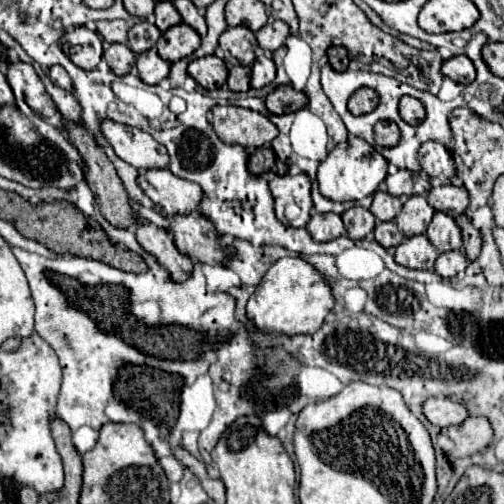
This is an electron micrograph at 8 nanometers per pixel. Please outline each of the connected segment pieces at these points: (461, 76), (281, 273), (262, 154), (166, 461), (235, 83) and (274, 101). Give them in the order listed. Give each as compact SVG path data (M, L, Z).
M464 54L454 56L442 64L442 74L456 80L458 84L470 84L476 78L476 68Z
M280 258L274 266L264 274L262 282L256 286L256 292L250 296L246 312L252 324L260 330L274 330L282 334L312 334L316 332L326 314L334 310L334 294L324 278L310 262L304 258Z
M258 148L258 150L254 150L250 154L248 168L250 168L252 174L264 174L264 172L270 172L270 170L282 174L280 168L284 168L284 164L278 162L278 158L276 158L272 148Z
M164 456L164 458L160 458L160 464L162 464L164 472L168 474L168 480L170 480L170 482L178 482L178 480L182 478L184 466L182 466L174 456Z
M232 66L228 74L228 88L234 92L248 92L250 90L250 66Z
M278 86L274 92L268 94L266 98L266 108L272 114L286 114L286 112L296 112L308 104L308 98L304 92L294 90L292 86Z

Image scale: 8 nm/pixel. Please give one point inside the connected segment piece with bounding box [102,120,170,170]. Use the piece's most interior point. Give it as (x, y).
(136, 147)

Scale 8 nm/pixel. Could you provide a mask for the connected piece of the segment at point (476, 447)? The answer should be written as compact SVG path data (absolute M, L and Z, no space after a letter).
M470 416L460 426L450 426L448 436L454 440L456 458L466 458L482 452L494 440L494 430L488 418Z

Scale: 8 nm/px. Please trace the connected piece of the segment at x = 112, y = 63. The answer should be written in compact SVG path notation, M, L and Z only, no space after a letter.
M116 42L108 44L108 48L104 50L104 60L112 68L112 72L118 76L128 74L132 70L132 66L136 64L134 52L126 44L116 44Z

